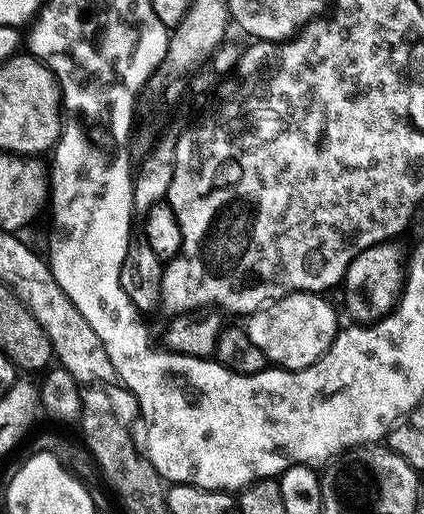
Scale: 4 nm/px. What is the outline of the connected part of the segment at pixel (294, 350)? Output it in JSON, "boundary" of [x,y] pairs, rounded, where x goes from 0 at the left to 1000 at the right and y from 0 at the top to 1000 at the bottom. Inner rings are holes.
{"boundary":[[[686,566],[590,607],[575,634],[585,656],[594,656],[613,687],[623,687],[630,708],[665,714],[675,722],[705,722],[755,702],[755,695],[764,695],[769,681],[788,669],[788,658],[802,642],[797,611],[767,572]]]}

